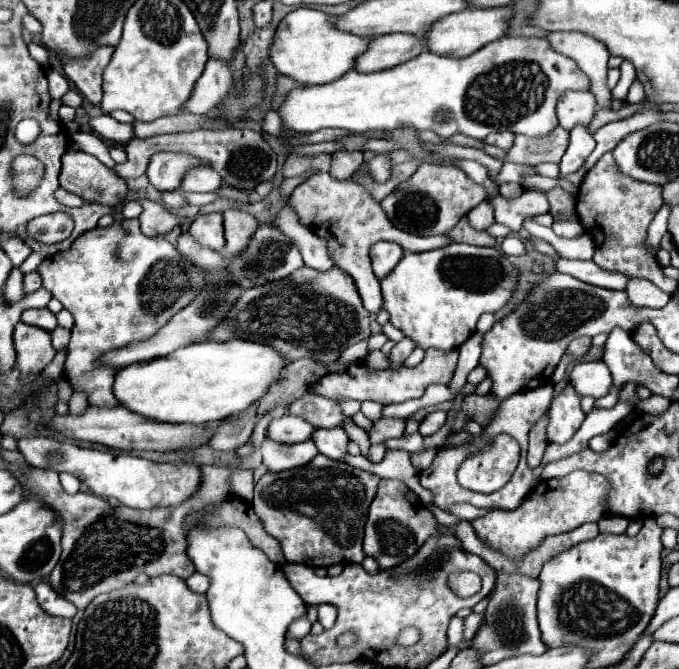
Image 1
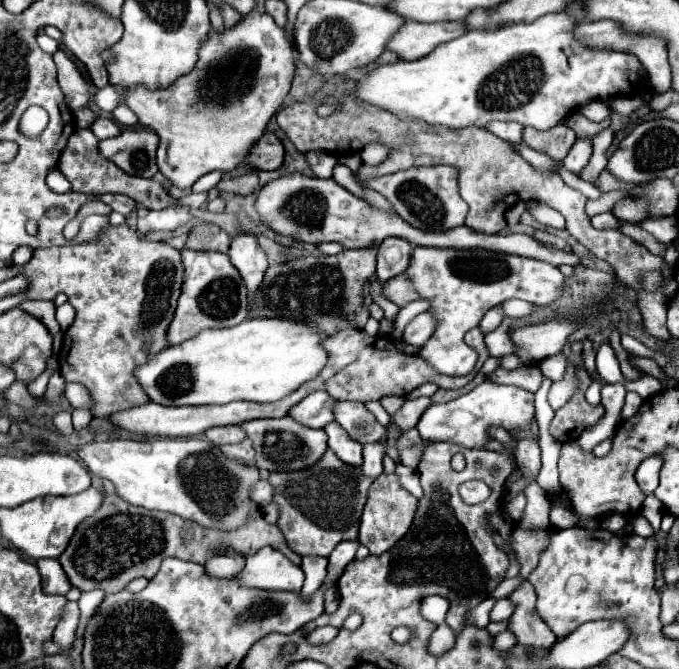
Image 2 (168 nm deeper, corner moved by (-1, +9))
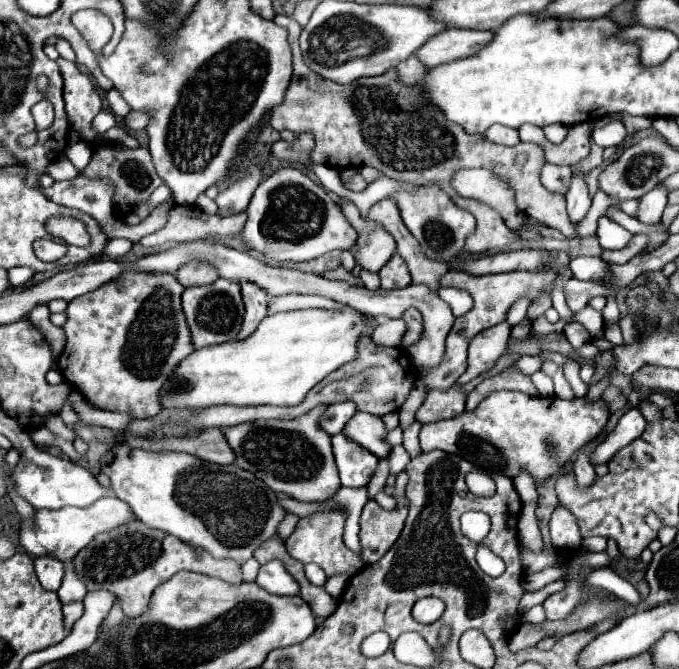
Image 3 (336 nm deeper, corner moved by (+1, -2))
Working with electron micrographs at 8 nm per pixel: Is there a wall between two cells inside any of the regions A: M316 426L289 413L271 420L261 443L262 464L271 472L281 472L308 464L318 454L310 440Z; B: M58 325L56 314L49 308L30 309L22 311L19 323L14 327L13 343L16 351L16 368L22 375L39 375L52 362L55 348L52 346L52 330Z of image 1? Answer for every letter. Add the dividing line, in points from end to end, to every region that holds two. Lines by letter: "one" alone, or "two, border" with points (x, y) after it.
A: two, border (265, 437), (283, 443), (309, 440)
B: two, border (20, 321), (41, 327), (49, 333)

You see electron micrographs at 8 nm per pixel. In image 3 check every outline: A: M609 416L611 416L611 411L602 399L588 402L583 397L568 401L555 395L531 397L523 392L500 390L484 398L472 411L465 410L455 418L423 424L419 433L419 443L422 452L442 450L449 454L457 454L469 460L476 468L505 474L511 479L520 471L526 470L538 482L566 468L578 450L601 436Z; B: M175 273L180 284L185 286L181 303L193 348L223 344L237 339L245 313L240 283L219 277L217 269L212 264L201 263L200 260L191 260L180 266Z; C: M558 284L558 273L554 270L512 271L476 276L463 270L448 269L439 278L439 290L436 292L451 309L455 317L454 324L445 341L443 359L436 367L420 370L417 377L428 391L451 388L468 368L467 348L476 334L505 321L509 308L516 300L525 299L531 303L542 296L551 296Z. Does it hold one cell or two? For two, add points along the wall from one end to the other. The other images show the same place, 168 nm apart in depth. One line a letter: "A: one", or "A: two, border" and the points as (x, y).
A: one
B: two, border (219, 277), (210, 283), (185, 287)
C: two, border (439, 287), (463, 289), (471, 298), (471, 307), (465, 313), (455, 318)

